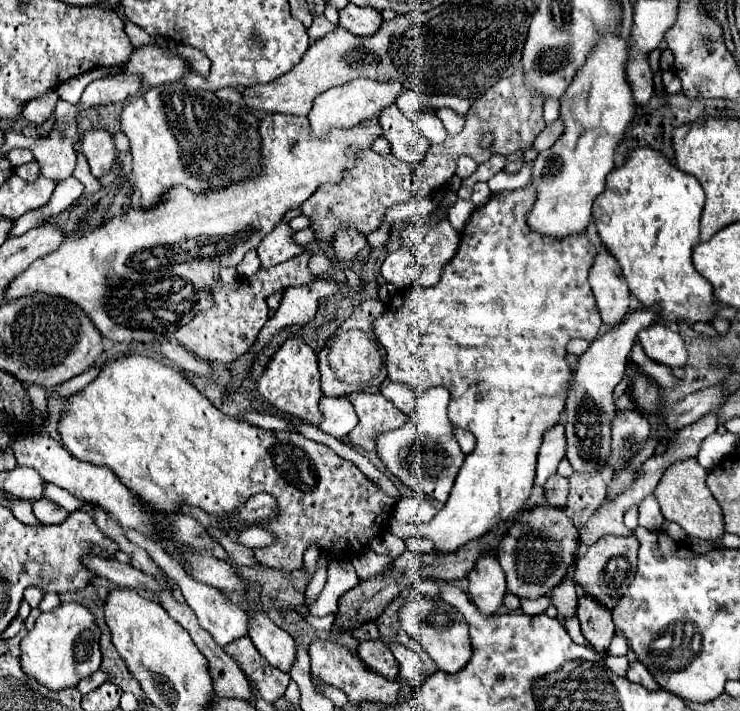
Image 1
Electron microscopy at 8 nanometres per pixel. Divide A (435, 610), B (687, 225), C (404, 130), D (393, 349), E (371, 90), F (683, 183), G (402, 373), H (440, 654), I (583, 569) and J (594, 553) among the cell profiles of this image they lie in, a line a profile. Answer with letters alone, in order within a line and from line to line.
A H
B F
C
D G
E
I J

